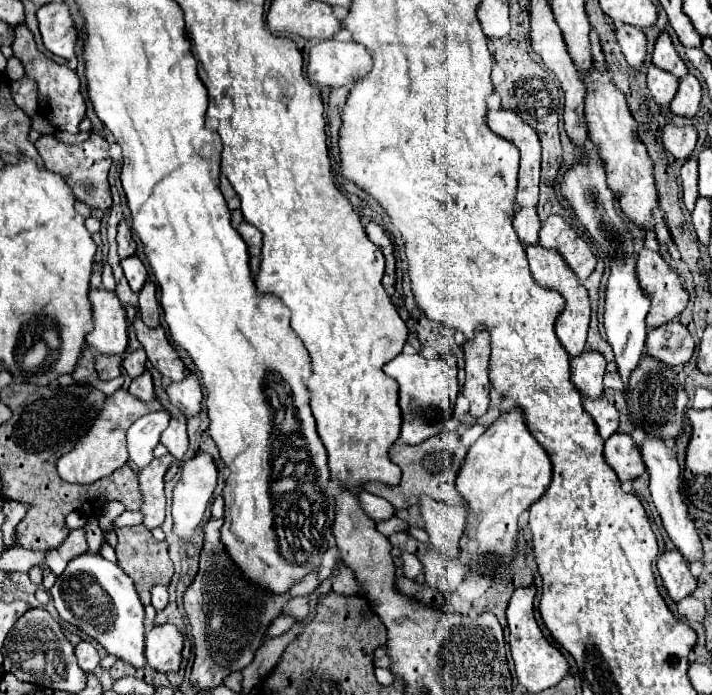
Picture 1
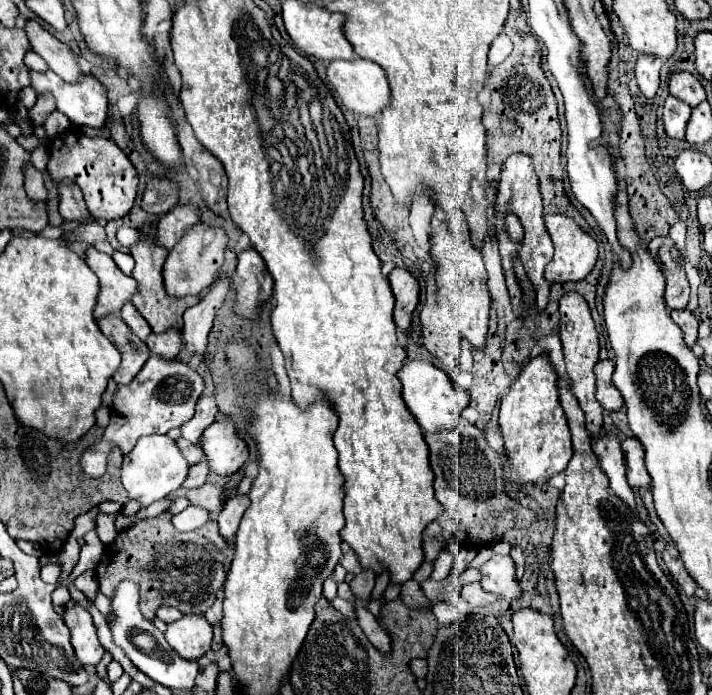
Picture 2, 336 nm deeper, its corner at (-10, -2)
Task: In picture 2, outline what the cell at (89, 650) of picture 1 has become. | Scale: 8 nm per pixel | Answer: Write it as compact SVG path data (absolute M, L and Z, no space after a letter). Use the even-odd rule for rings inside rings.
M83 607L65 609L65 625L71 631L71 645L83 665L97 665L105 653L97 639L97 629L91 615Z

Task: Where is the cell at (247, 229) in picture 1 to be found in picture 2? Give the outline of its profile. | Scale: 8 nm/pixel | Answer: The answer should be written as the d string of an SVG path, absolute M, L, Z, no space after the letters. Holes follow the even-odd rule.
M245 249L245 251L241 251L239 253L239 257L237 257L237 275L241 277L241 287L239 287L239 291L237 291L237 303L239 303L239 307L237 307L237 311L241 313L241 315L245 315L245 317L257 317L257 307L263 303L263 301L267 301L269 297L271 297L271 293L273 293L273 279L271 279L271 275L269 275L269 271L267 271L267 267L265 267L265 261L263 261L263 257L255 251L255 249Z

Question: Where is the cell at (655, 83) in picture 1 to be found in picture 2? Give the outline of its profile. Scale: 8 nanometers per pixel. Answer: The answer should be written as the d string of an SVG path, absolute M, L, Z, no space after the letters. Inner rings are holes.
M669 95L663 105L663 123L665 123L665 133L675 139L685 137L685 127L691 115L691 107L683 103L681 99Z

